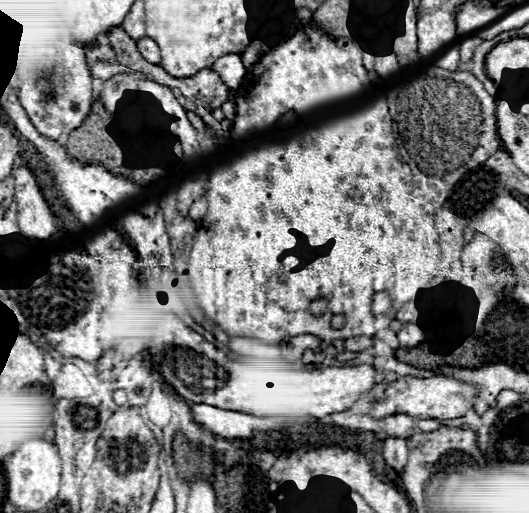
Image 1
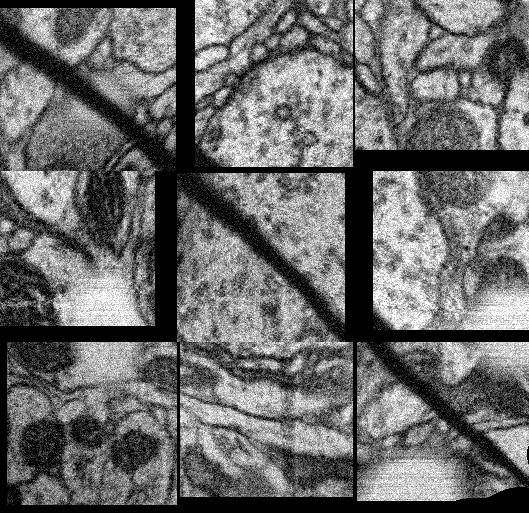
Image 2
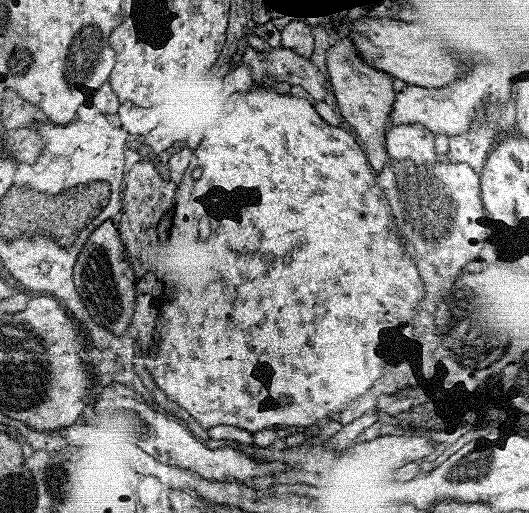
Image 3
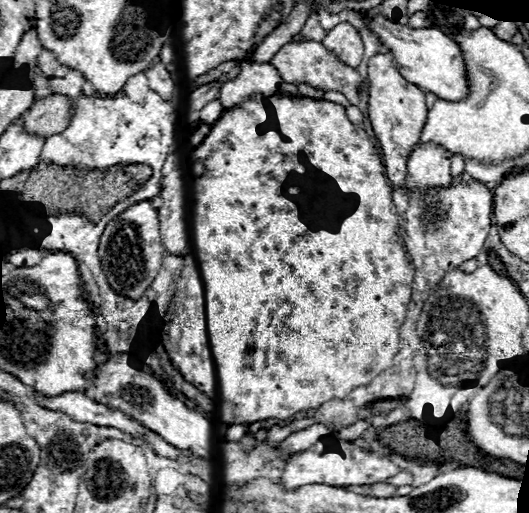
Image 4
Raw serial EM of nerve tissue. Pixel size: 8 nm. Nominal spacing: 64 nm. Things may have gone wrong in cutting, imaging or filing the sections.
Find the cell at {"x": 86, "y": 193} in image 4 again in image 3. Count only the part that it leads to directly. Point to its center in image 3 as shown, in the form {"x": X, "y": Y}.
{"x": 64, "y": 216}

